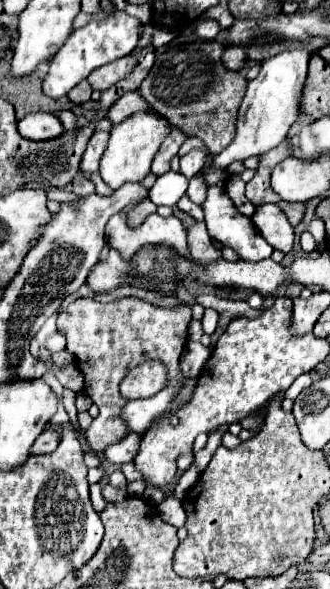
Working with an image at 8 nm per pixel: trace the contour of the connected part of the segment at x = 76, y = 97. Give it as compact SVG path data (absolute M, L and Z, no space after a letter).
M85 79L85 81L81 81L77 87L73 87L67 97L69 97L73 103L85 103L85 101L91 99L91 91L93 91L93 89L91 89L89 81Z

